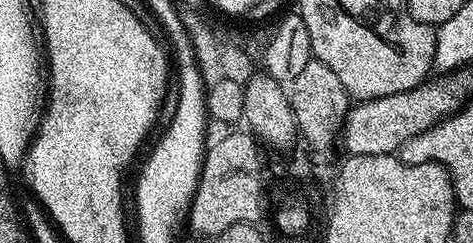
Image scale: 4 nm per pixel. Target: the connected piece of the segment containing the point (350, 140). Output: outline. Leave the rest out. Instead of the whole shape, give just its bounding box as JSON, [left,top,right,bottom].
[341,86,455,156]

